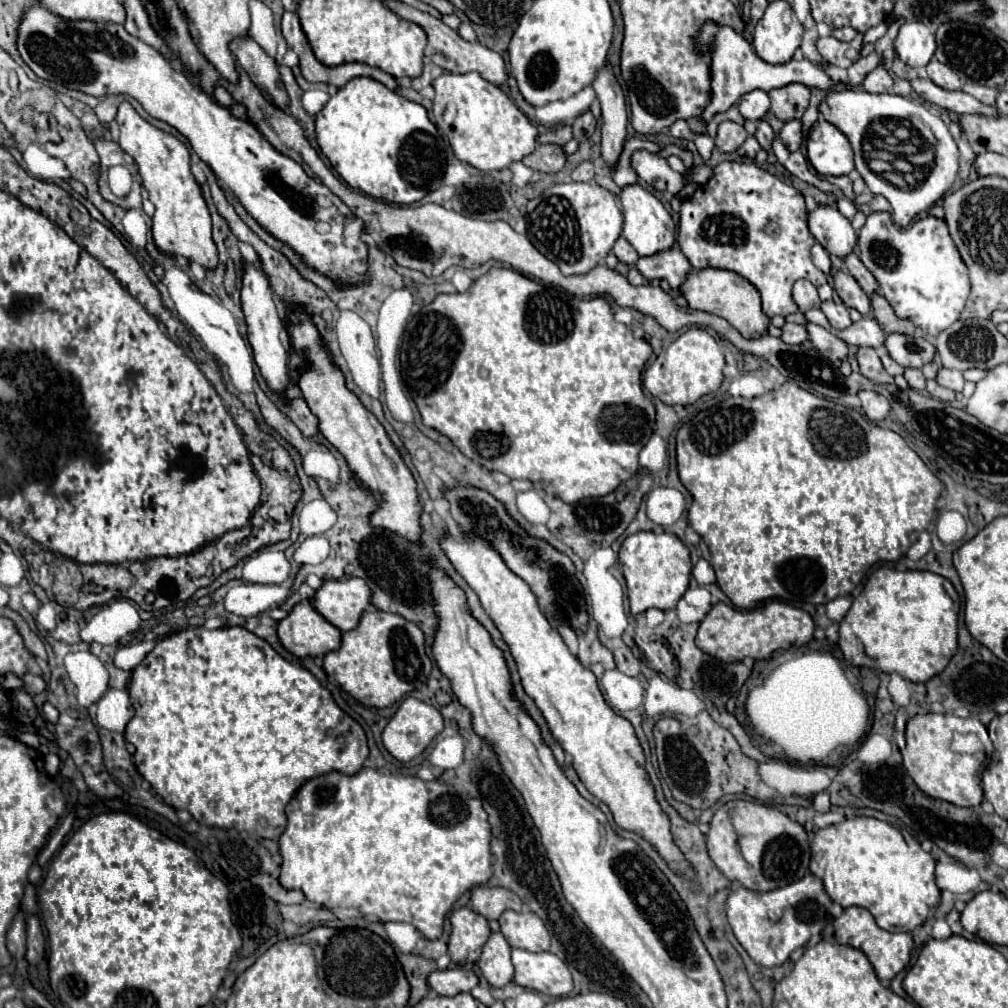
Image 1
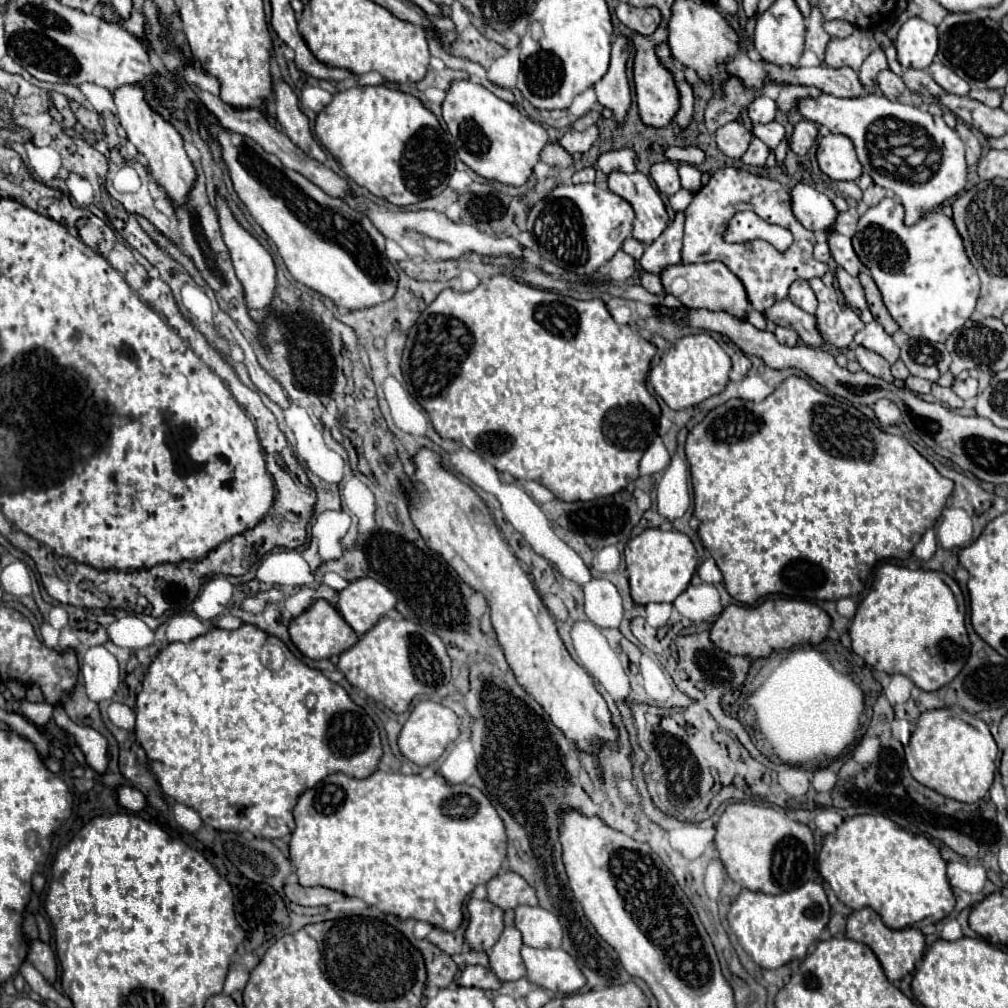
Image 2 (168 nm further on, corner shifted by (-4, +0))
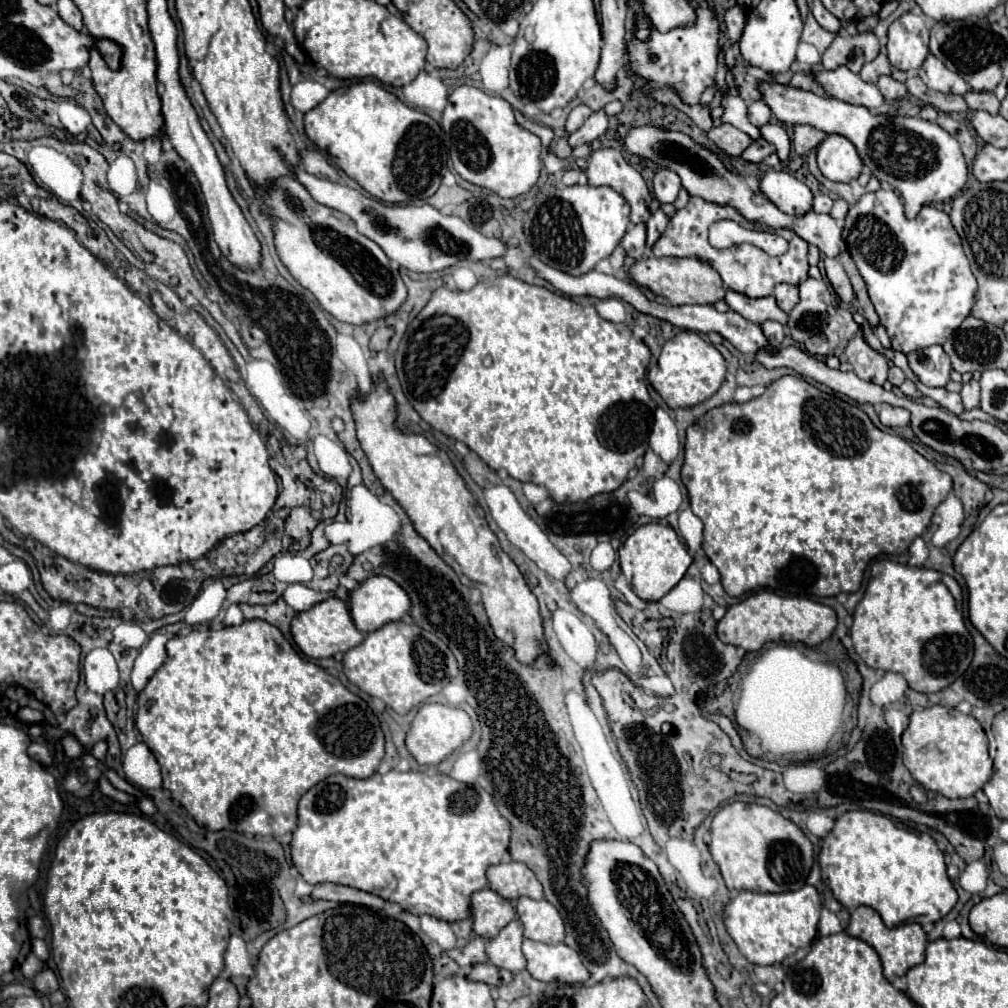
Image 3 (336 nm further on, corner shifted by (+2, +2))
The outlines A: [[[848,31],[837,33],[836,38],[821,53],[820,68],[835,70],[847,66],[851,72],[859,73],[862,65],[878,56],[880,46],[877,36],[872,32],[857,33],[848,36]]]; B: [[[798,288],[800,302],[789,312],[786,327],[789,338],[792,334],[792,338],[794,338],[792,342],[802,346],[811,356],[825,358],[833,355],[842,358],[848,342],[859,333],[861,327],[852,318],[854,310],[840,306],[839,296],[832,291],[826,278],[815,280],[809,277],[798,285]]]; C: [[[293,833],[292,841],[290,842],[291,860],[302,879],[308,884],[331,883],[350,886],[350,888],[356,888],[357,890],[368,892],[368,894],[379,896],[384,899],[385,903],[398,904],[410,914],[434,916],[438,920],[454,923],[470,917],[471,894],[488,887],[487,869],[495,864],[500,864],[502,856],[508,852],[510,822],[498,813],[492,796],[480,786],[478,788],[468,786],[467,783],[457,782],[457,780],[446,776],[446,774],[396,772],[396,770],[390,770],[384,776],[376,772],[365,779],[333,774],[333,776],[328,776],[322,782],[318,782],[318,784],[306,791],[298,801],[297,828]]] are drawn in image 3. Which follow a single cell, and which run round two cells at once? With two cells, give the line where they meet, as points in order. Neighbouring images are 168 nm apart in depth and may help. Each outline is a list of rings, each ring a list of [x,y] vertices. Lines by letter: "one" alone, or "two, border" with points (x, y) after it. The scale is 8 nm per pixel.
A: one
B: one
C: one

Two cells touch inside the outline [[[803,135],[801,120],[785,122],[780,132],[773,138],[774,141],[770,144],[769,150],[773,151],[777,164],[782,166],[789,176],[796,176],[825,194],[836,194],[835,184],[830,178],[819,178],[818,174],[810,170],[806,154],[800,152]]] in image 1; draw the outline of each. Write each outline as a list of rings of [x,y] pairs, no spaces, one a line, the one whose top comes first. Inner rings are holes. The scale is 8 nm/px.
[[[790,120],[785,122],[784,126],[778,132],[777,137],[784,143],[789,153],[800,152],[800,145],[803,141],[802,121]]]
[[[779,137],[773,138],[773,143],[770,144],[769,150],[773,151],[777,159],[777,164],[782,166],[789,176],[796,176],[803,182],[811,184],[821,190],[825,194],[836,194],[837,190],[835,184],[830,178],[819,178],[818,174],[814,174],[810,170],[809,161],[806,159],[806,154],[801,152],[789,153],[784,143],[779,140]]]

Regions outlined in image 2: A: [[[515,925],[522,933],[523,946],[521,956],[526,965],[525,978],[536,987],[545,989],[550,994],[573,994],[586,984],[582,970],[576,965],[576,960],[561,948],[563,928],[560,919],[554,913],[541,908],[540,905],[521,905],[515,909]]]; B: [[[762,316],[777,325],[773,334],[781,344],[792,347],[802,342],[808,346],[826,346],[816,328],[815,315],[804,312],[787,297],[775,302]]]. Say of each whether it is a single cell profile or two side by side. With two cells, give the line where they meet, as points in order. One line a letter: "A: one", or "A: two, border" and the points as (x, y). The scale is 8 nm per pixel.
A: two, border (523, 945), (531, 947), (560, 947)
B: two, border (777, 326), (789, 327), (798, 336), (800, 341)

